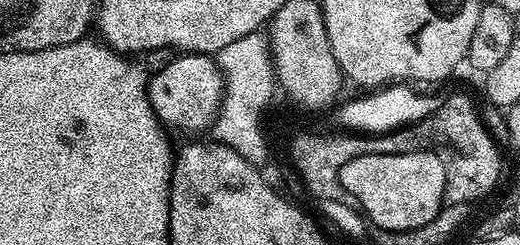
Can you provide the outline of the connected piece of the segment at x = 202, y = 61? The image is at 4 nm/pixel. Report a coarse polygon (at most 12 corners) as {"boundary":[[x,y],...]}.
{"boundary":[[182,53],[149,78],[166,127],[205,130],[225,79],[207,54]]}

